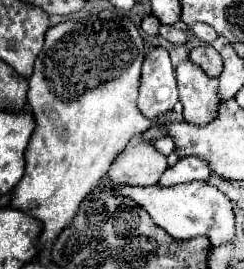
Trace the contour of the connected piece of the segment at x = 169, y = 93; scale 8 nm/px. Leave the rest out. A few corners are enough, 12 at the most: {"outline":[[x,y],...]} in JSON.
{"outline":[[155,47],[143,63],[139,111],[157,119],[177,103],[169,53]]}

